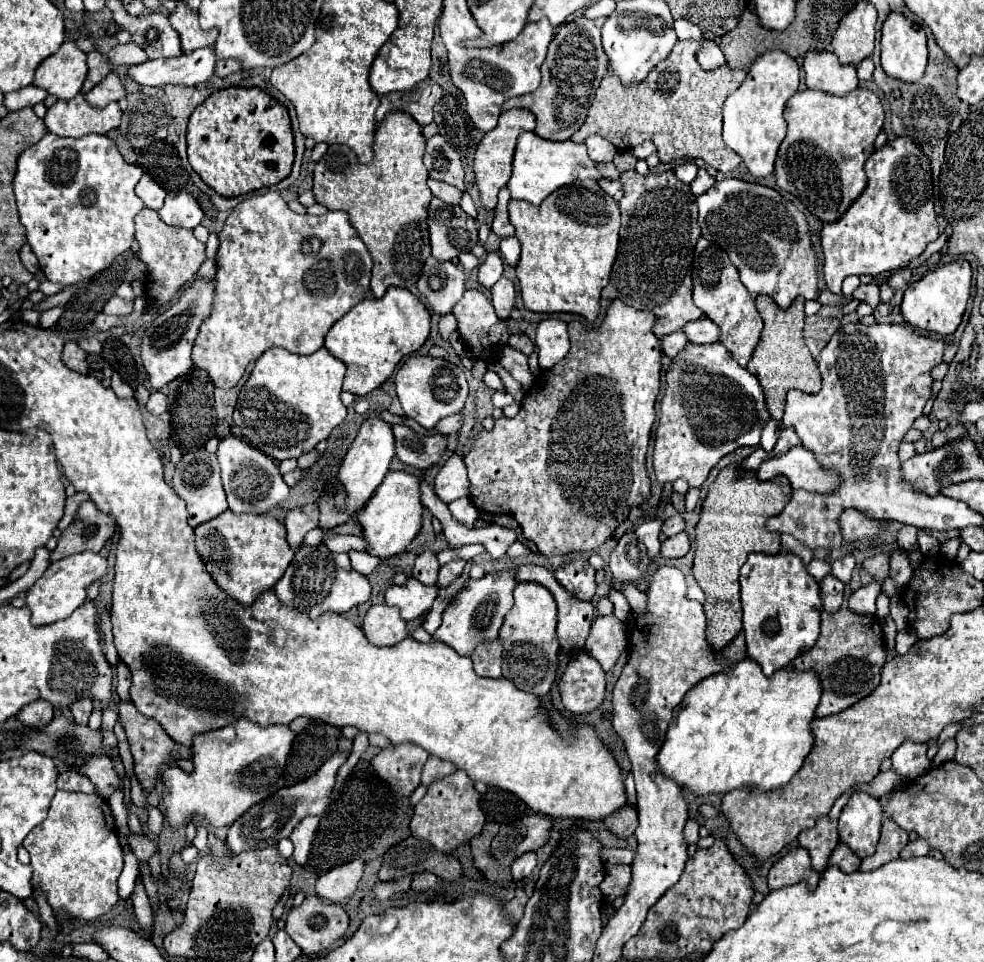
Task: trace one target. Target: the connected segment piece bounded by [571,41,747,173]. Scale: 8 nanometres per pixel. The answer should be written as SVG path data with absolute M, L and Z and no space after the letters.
M679 41L665 63L659 63L659 67L655 67L639 87L611 83L611 73L607 73L603 85L597 89L583 127L575 131L571 139L575 143L583 143L587 135L597 133L611 141L619 153L629 151L643 141L653 141L661 163L703 159L717 171L733 171L741 163L741 157L721 139L723 103L739 89L747 73L729 67L705 71L695 59L697 51L699 45L695 41Z

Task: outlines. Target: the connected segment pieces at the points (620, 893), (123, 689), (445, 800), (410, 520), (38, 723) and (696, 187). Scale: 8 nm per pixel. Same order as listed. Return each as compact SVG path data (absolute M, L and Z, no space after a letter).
M617 865L617 867L609 867L607 875L601 883L601 891L607 899L615 899L615 897L625 897L627 889L631 883L631 867L629 865Z
M119 661L117 667L115 667L115 671L117 671L117 685L115 685L115 689L117 689L119 699L121 699L121 701L131 701L131 695L129 695L131 671L129 671L129 667L127 667L123 661Z
M455 771L435 781L427 789L425 797L417 803L411 819L411 833L413 837L431 843L435 851L451 853L453 849L471 841L471 837L475 837L483 825L485 825L485 813L481 811L479 793L475 791L473 781L467 777L465 771Z
M389 471L383 483L375 489L371 499L359 509L357 515L369 553L379 559L387 559L403 553L421 531L423 509L425 507L421 503L419 479L407 471Z
M31 703L27 707L23 707L23 711L19 711L17 719L25 725L25 727L33 727L33 729L41 729L41 727L47 727L53 719L55 711L51 707L51 703Z
M699 169L695 181L691 183L691 191L693 191L693 195L701 195L701 193L705 193L707 189L711 189L713 185L715 185L715 179L713 179L705 169Z

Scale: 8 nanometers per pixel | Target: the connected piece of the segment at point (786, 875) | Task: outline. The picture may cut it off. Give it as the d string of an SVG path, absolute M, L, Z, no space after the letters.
M795 847L771 867L769 889L775 891L775 889L795 885L795 883L803 881L813 891L817 887L819 879L821 879L821 875L811 869L811 861L809 861L807 851L803 851L801 847Z

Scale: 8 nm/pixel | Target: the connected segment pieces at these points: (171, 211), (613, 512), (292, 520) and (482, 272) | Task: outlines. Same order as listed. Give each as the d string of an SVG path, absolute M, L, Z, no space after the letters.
M185 191L167 193L165 205L159 209L159 215L167 225L185 229L195 229L203 219L203 211L197 199Z
M615 299L601 325L587 327L579 321L569 323L569 339L571 339L571 349L567 353L565 359L561 359L555 367L541 371L531 387L531 391L525 395L521 411L517 413L517 417L507 419L501 417L495 421L493 431L479 431L477 437L473 439L473 443L469 445L469 453L465 455L465 465L469 471L469 493L471 493L471 501L475 503L475 507L481 513L489 513L489 515L511 515L519 527L523 529L523 535L533 541L537 545L537 549L545 555L545 557L555 557L555 555L571 555L571 553L579 553L579 551L595 551L599 549L617 529L617 525L621 525L625 521L625 517L629 515L631 507L637 507L641 503L645 503L649 499L649 477L645 471L645 453L647 453L647 445L649 445L649 435L651 435L651 427L655 423L655 399L659 395L659 387L661 387L661 359L663 359L663 347L659 337L655 337L653 333L653 325L657 323L657 317L651 311L639 311L635 307L625 305L623 301Z
M315 503L295 507L285 515L287 527L287 541L291 549L299 549L303 545L305 535L319 525L319 507Z
M489 251L487 259L481 263L479 267L479 283L485 287L493 287L497 283L497 279L503 277L503 259L499 251Z

